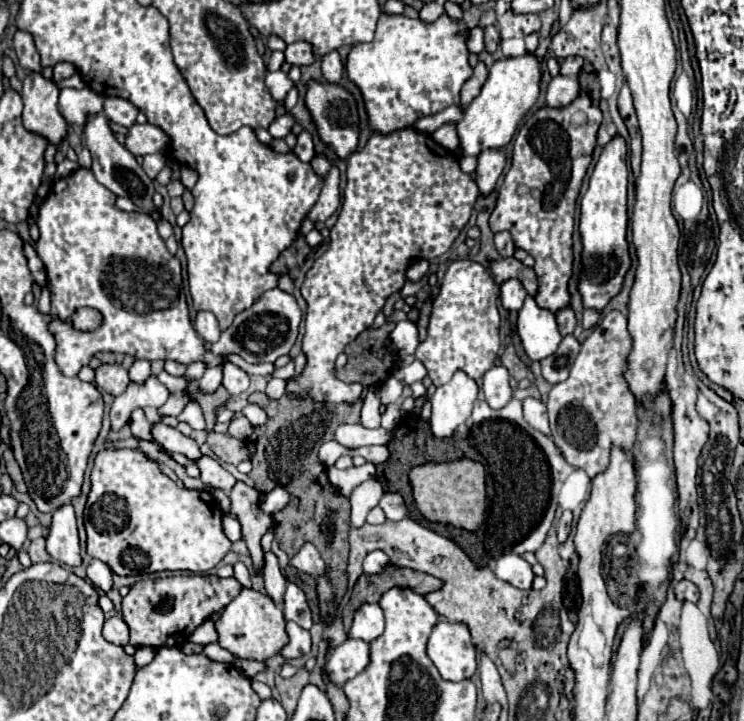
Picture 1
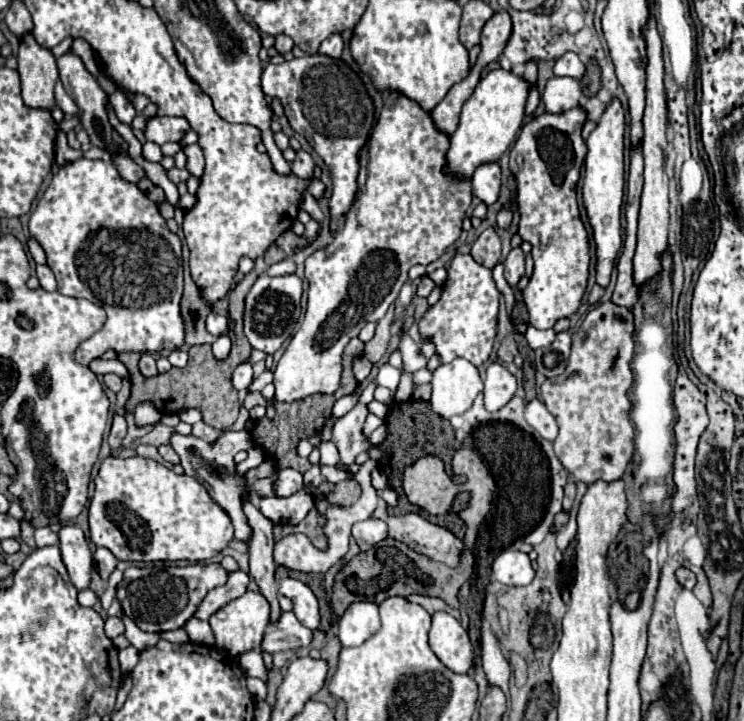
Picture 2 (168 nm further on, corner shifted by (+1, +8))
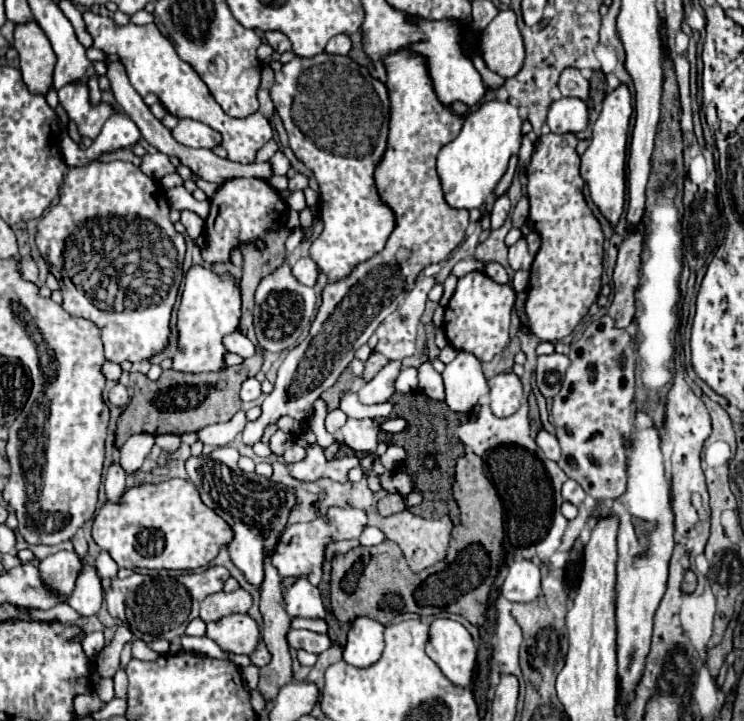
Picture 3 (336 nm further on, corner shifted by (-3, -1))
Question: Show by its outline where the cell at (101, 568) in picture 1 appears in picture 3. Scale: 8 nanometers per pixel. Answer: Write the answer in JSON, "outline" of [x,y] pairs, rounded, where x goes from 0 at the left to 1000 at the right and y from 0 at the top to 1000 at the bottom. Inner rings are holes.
{"outline":[[[137,764],[137,767],[132,770],[132,775],[129,775],[126,784],[129,784],[134,800],[156,800],[156,795],[159,795],[156,778],[153,778],[142,764]]]}

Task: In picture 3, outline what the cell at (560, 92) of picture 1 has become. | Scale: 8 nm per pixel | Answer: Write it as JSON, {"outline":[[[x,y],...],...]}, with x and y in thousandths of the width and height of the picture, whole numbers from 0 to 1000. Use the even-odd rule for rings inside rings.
{"outline":[[[755,135],[737,151],[737,176],[742,184],[777,184],[790,173],[790,151],[774,135]]]}

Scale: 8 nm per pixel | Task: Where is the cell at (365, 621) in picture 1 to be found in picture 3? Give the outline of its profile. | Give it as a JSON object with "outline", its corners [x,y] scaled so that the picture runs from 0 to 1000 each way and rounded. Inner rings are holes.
{"outline":[[[497,856],[476,859],[468,875],[468,889],[462,895],[462,917],[476,925],[495,925],[508,917],[513,900],[516,867]]]}

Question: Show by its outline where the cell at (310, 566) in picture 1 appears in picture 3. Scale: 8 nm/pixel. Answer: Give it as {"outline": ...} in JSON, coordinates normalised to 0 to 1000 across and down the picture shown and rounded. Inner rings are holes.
{"outline":[[[444,703],[438,714],[427,714],[422,723],[414,725],[398,725],[387,728],[379,739],[371,764],[366,770],[366,781],[374,789],[376,800],[411,800],[419,811],[427,811],[433,806],[433,784],[435,784],[435,764],[449,750],[462,748],[481,748],[495,725],[495,714],[487,706],[457,706]]]}

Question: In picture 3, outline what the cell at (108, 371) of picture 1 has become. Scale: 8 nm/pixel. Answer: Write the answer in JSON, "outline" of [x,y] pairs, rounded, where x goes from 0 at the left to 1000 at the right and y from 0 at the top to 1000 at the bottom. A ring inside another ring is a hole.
{"outline":[[[156,531],[156,534],[148,540],[145,553],[148,553],[151,562],[156,562],[156,564],[167,564],[167,562],[172,559],[172,540],[169,540],[167,534]]]}

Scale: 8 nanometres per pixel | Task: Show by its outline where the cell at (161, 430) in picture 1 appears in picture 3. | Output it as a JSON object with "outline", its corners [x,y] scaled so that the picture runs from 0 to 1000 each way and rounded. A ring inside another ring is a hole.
{"outline":[[[309,617],[290,620],[280,634],[277,631],[255,634],[250,639],[250,653],[255,667],[269,681],[272,695],[280,703],[285,703],[315,734],[317,742],[306,753],[312,781],[331,798],[336,809],[349,811],[355,803],[355,789],[352,789],[355,767],[368,764],[379,736],[384,734],[384,720],[398,692],[390,675],[379,670],[366,670],[363,664],[341,656],[336,659],[328,656],[317,645],[320,634],[323,628]]]}

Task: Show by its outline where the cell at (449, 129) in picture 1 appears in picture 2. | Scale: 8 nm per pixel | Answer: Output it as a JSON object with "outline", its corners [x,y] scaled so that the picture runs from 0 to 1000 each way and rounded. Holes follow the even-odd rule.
{"outline":[[[637,92],[632,105],[624,108],[621,114],[610,117],[602,130],[597,133],[597,139],[581,153],[581,164],[583,164],[583,172],[591,183],[597,186],[608,186],[610,178],[616,178],[616,161],[618,161],[618,153],[624,147],[624,141],[634,133],[642,111],[645,111],[645,100],[648,100],[648,92]]]}

